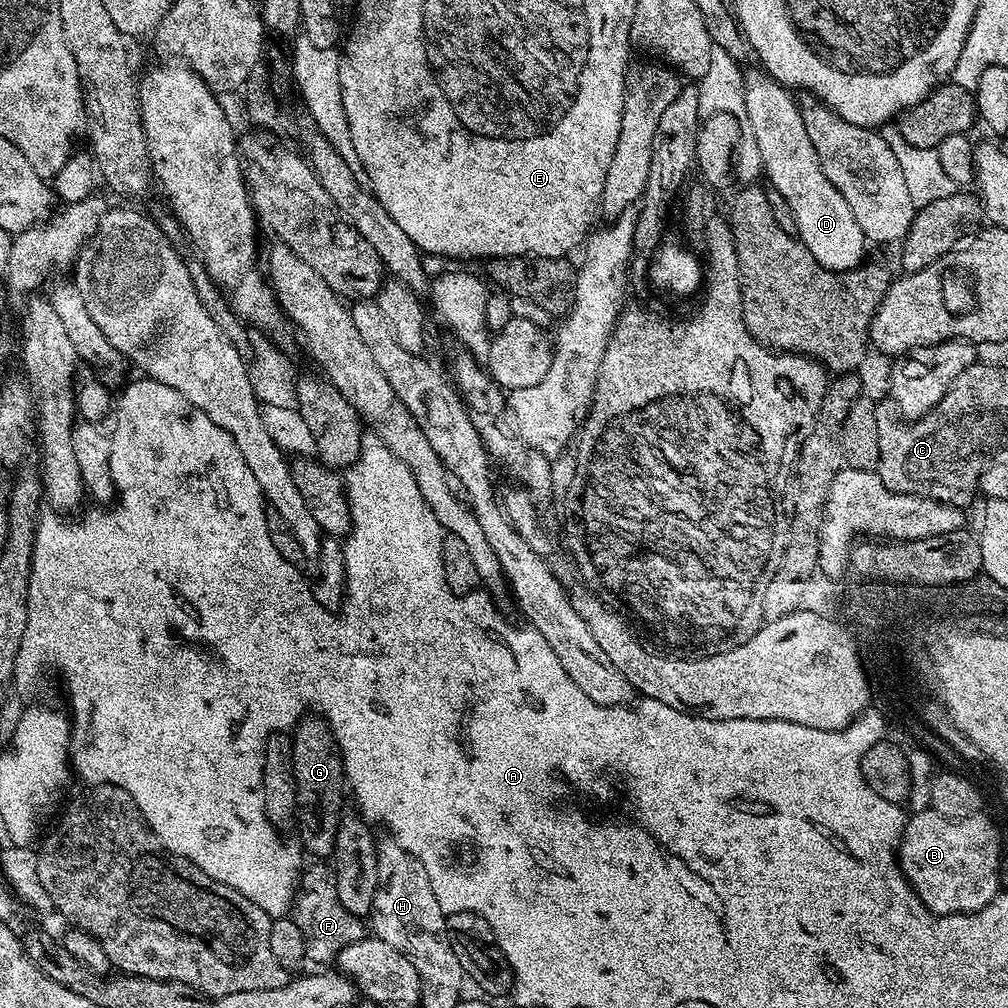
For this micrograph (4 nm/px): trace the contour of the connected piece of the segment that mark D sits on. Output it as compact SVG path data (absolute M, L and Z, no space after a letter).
M755 67L744 72L744 97L750 114L750 127L754 130L754 142L758 142L758 154L762 154L762 172L766 180L768 176L767 183L776 188L786 202L790 202L790 210L794 210L796 236L822 267L829 268L831 272L845 272L858 267L866 260L864 231L862 226L858 226L858 218L854 218L854 210L850 210L846 198L842 198L830 178L822 174L814 142L810 142L806 122L802 122L797 97L779 84L775 76L768 75L763 67Z

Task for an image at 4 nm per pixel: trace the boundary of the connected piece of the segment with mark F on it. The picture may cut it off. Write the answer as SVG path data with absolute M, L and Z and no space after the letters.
M312 862L312 865L305 867L301 871L296 889L296 898L294 901L294 919L298 924L299 930L302 930L302 938L305 942L305 954L309 961L316 963L313 965L324 966L327 960L335 961L339 957L342 950L346 950L346 946L350 946L354 942L362 940L366 936L366 924L363 919L354 914L350 914L350 910L346 910L346 906L342 906L342 902L338 902L338 886L336 885L336 874L331 867L324 862Z

